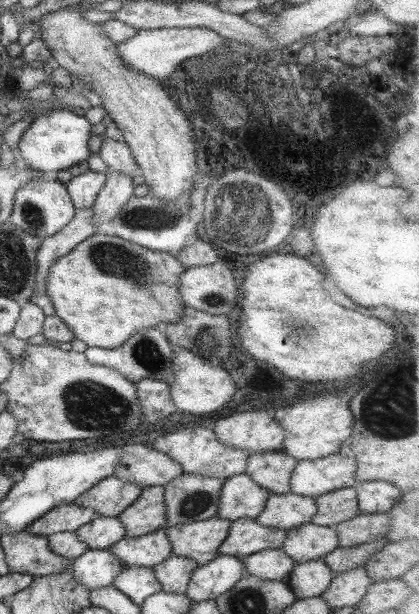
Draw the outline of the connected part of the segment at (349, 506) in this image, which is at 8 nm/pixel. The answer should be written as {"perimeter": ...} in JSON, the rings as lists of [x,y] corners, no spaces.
{"perimeter":[[[352,487],[334,489],[314,500],[316,511],[310,522],[315,525],[334,527],[358,514],[356,491]]]}

